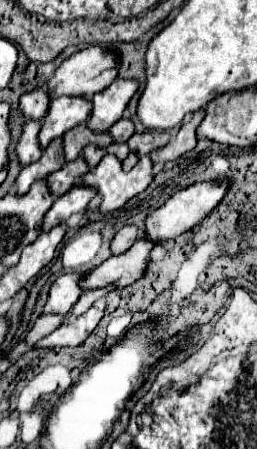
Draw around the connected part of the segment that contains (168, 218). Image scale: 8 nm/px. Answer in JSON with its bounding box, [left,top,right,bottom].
[147,182,231,240]

